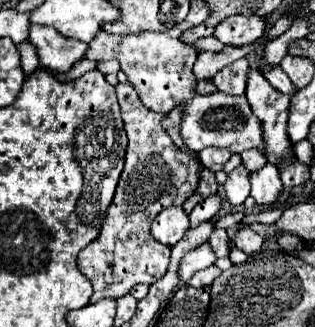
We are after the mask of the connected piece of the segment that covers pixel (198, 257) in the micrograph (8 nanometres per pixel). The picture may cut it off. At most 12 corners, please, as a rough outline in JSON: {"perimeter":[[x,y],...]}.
{"perimeter":[[209,240],[185,254],[179,266],[183,282],[215,262]]}

